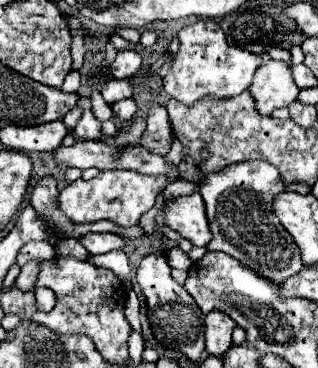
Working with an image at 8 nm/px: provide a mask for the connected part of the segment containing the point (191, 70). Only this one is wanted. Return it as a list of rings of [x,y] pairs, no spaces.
[[[200,20],[178,34],[180,40],[180,50],[174,56],[174,62],[168,70],[168,74],[162,78],[164,90],[170,98],[192,106],[196,100],[204,96],[214,96],[214,98],[232,98],[242,94],[260,66],[260,56],[248,52],[248,50],[238,50],[236,46],[230,46],[224,40],[224,32],[220,30],[218,22],[214,20]]]

